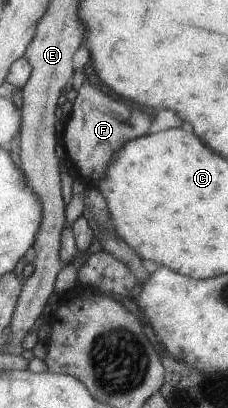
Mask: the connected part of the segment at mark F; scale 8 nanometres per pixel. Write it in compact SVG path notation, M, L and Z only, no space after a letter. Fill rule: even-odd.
M81 84L74 100L74 110L70 111L70 118L63 118L60 122L63 125L61 144L72 164L76 176L84 185L85 190L89 187L96 187L97 182L103 175L106 163L124 142L142 136L148 132L150 116L134 106L128 106L120 100L114 100L108 92L86 84Z

